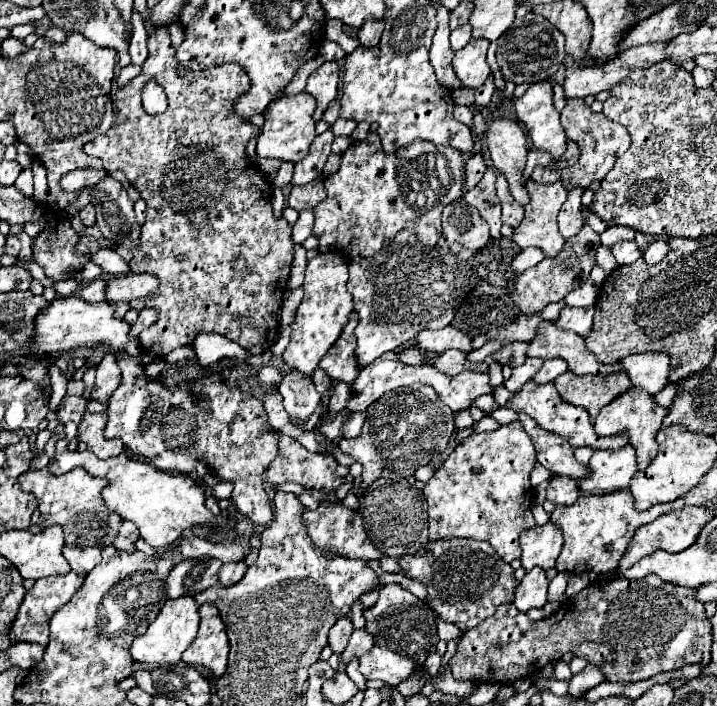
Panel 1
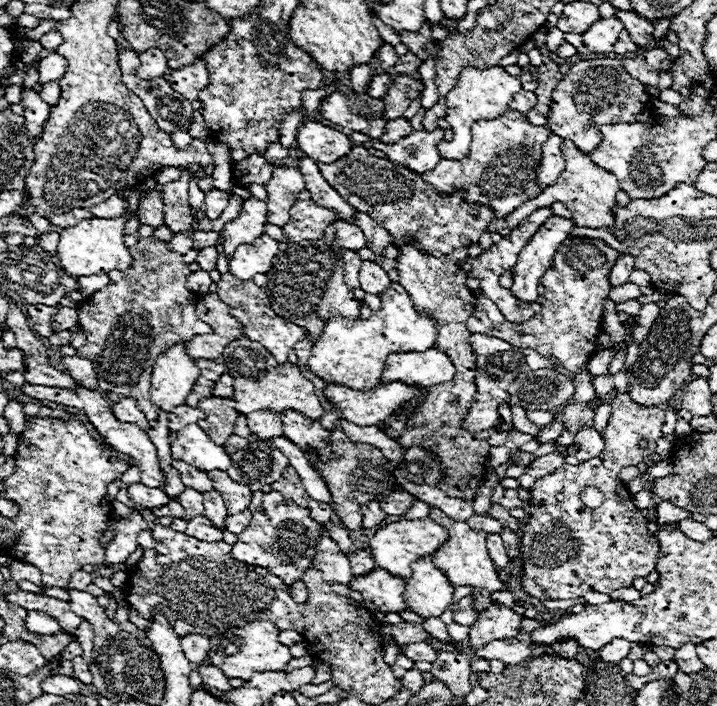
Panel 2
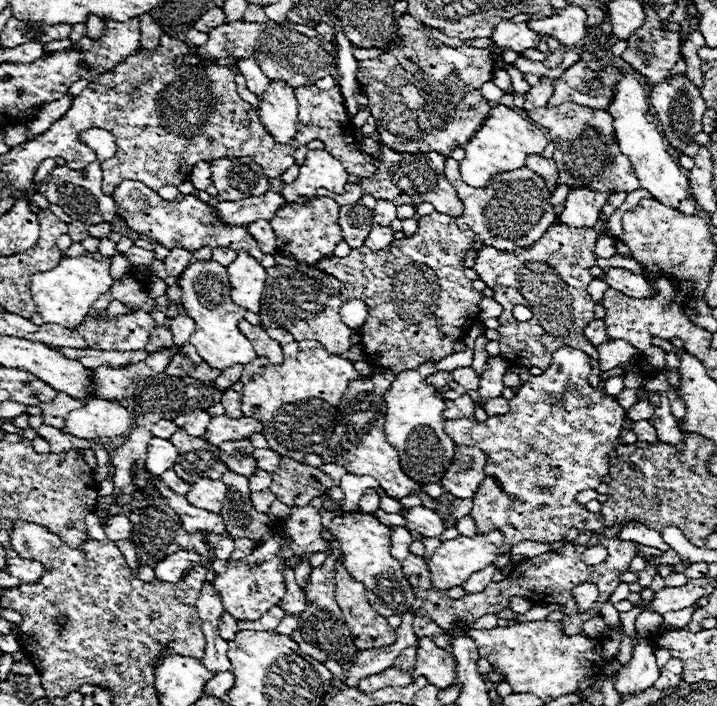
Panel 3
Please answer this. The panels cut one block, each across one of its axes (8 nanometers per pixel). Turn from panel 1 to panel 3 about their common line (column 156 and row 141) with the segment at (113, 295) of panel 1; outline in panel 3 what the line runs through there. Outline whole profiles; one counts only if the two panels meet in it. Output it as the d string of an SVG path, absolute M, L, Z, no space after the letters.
M272 80L268 88L260 94L258 116L264 128L268 128L268 132L280 144L290 142L296 134L296 118L298 118L298 104L294 98L294 90L282 80Z

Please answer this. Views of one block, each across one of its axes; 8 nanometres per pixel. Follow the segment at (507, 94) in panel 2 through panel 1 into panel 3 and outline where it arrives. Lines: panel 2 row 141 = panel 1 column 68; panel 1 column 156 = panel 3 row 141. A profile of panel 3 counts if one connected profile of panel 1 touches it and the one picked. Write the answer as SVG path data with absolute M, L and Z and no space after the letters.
M498 104L490 110L490 116L486 118L484 126L464 146L466 158L460 160L462 180L474 188L486 188L494 174L522 168L526 164L526 158L530 154L542 154L546 144L546 134L536 124L532 124L530 118L512 108L506 108L504 104Z

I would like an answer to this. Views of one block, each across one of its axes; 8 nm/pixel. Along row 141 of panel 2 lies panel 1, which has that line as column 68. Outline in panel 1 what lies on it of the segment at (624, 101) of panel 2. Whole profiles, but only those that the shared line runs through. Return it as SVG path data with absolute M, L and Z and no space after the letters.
M70 570L68 574L62 574L62 576L50 576L50 578L38 580L34 584L34 588L28 590L24 596L18 618L14 620L14 626L10 628L10 640L14 640L14 642L22 642L22 640L24 642L38 642L38 644L46 646L48 632L50 632L50 616L56 610L60 610L74 596L74 592L82 586L82 580L84 580L84 576L76 574L74 570Z

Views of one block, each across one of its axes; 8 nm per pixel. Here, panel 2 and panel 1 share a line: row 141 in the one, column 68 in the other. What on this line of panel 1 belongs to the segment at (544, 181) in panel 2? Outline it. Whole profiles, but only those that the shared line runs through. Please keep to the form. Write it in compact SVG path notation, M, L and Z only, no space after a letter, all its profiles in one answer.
M64 546L64 558L74 568L74 572L88 574L96 564L100 564L98 548L68 548Z

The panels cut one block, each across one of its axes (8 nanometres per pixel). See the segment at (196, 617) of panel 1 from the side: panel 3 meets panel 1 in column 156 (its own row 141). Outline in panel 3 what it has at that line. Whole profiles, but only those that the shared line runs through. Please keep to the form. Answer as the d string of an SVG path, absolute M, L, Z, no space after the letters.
M618 68L618 72L622 72L622 78L614 86L614 90L616 90L614 100L610 102L606 112L614 118L614 124L612 124L614 138L620 146L620 152L624 156L628 156L628 160L634 168L634 174L640 180L640 188L648 190L660 204L670 206L670 208L678 208L678 204L682 200L690 198L688 176L684 172L680 172L680 166L668 154L666 138L662 136L662 132L658 128L658 120L650 112L648 98L644 94L642 86L638 84L638 80L632 74L624 72L622 68Z

